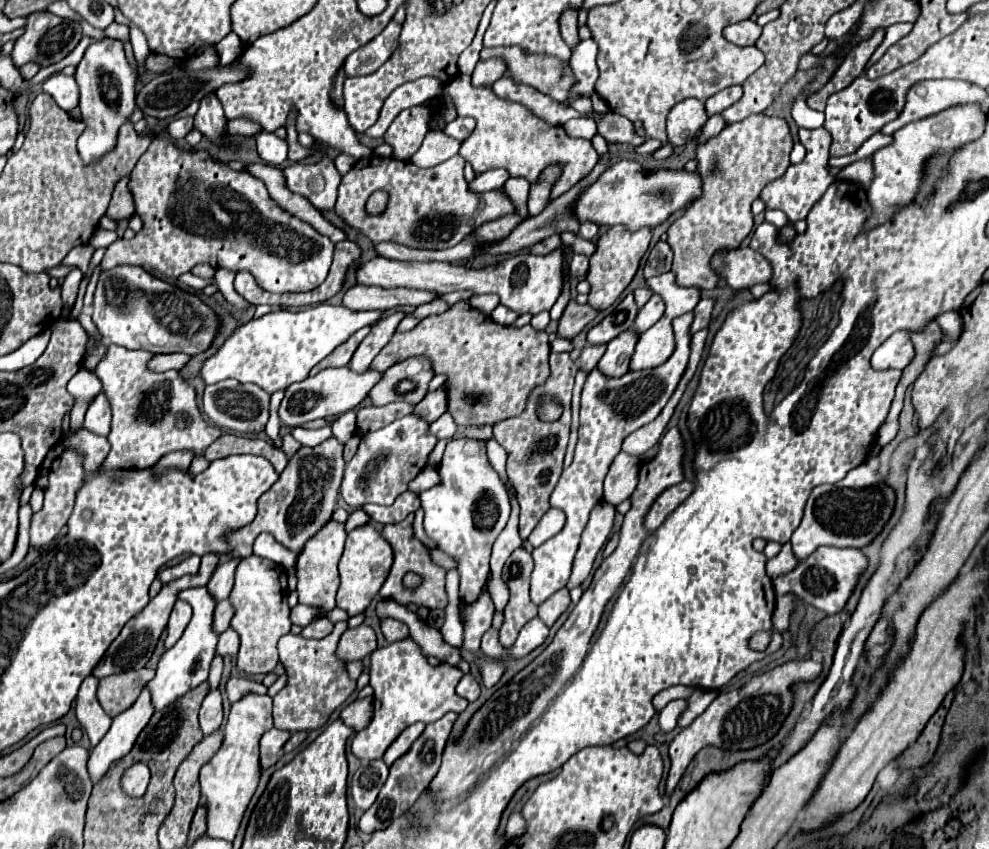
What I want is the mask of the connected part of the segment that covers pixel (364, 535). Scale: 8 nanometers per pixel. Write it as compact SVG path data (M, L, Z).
M372 525L356 527L354 531L350 531L346 549L344 549L344 555L338 567L340 569L340 589L336 595L336 605L342 607L350 617L364 613L364 609L378 595L382 583L386 581L390 565L392 565L390 543Z

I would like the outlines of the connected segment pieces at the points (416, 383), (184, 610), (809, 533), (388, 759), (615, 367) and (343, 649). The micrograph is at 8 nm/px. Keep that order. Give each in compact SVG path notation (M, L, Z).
M412 357L384 371L382 379L372 387L368 397L376 407L388 405L392 401L406 401L416 405L424 399L432 377L434 373L428 365L428 359Z
M176 601L172 613L170 613L170 621L166 627L166 641L164 641L164 649L170 649L182 635L182 631L186 629L186 625L190 623L192 617L192 607L186 601Z
M872 457L850 469L842 481L812 489L806 501L804 517L790 539L796 559L806 559L818 545L864 547L882 531L894 509L894 491L876 477L876 469L878 459Z
M414 723L414 725L410 725L388 749L386 749L386 753L384 753L384 763L386 765L392 765L398 757L402 757L408 749L410 749L410 745L420 737L420 733L424 731L424 723Z
M632 329L624 331L624 333L620 333L620 337L612 339L606 347L604 357L598 363L600 373L606 377L622 377L628 371L628 361L632 357L636 341L638 341L638 337L636 337L636 333L632 333Z
M358 625L354 629L344 631L344 635L340 637L338 649L336 649L336 657L342 661L358 661L364 659L372 653L372 649L376 649L376 635L374 629L368 625Z

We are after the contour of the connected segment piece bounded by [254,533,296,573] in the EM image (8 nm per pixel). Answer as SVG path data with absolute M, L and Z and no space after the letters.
M260 533L254 541L254 553L268 557L274 563L280 563L288 573L294 573L294 565L296 565L296 555L292 551L288 551L286 547L282 547L280 543L276 543L276 539L270 533Z

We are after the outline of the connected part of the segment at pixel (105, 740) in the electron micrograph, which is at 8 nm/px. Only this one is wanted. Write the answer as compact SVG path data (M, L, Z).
M140 693L140 697L130 709L114 717L108 733L94 747L88 759L88 775L92 783L98 783L104 777L104 773L110 769L112 763L128 755L140 731L148 725L150 717L152 717L150 693Z

